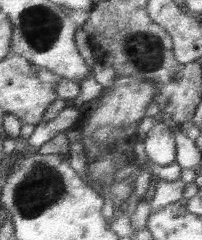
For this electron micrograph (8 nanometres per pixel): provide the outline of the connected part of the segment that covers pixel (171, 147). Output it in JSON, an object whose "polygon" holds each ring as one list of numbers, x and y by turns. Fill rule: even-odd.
{"polygon":[[156,122,144,142,146,153,152,162,164,167,177,162,178,140,168,123]]}

